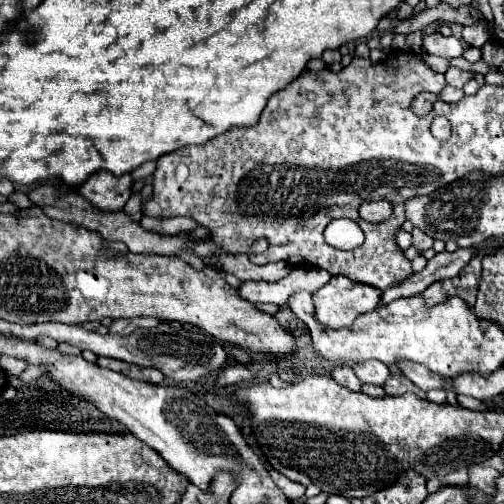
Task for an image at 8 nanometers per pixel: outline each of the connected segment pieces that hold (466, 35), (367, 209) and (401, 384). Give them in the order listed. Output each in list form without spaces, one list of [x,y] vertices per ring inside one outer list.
[[[481,22],[463,28],[463,40],[465,40],[469,46],[481,48],[481,46],[487,42],[487,38],[489,38],[489,34],[485,32],[485,26],[483,26]]]
[[[373,200],[373,202],[363,202],[359,208],[359,216],[369,222],[383,222],[391,216],[393,206],[389,200]]]
[[[391,374],[391,382],[387,382],[385,392],[387,392],[389,396],[401,396],[401,394],[413,392],[413,394],[417,394],[419,398],[425,398],[425,392],[423,392],[423,390],[419,390],[413,382],[409,382],[407,378],[401,378],[401,376],[397,376],[397,374]]]

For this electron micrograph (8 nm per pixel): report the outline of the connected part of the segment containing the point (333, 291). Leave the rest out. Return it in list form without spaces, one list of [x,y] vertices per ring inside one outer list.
[[[343,276],[331,280],[313,292],[315,318],[331,328],[349,328],[359,314],[371,312],[379,306],[379,290],[373,286],[351,282]]]

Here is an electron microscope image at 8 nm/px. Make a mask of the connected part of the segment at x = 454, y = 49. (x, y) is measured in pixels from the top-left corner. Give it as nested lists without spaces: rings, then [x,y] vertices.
[[[439,32],[435,34],[425,34],[423,38],[423,46],[427,48],[429,54],[441,56],[445,60],[453,60],[459,58],[463,54],[463,40],[455,38],[455,36],[441,36]]]

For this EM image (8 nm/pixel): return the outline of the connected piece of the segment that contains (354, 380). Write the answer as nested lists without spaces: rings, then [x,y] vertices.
[[[337,366],[337,368],[333,368],[331,378],[335,378],[335,382],[339,382],[341,386],[345,386],[345,388],[349,388],[353,392],[361,390],[361,380],[355,376],[351,366]]]

